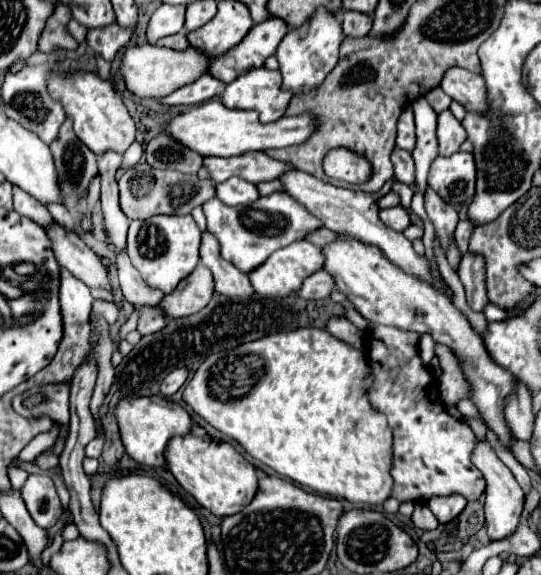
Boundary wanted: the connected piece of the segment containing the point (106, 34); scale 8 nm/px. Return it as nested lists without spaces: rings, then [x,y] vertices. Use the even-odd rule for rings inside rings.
[[[113,23],[113,27],[103,27],[101,31],[87,33],[87,47],[93,51],[93,57],[103,57],[105,61],[113,61],[121,47],[125,47],[131,39],[131,31],[125,31]]]

